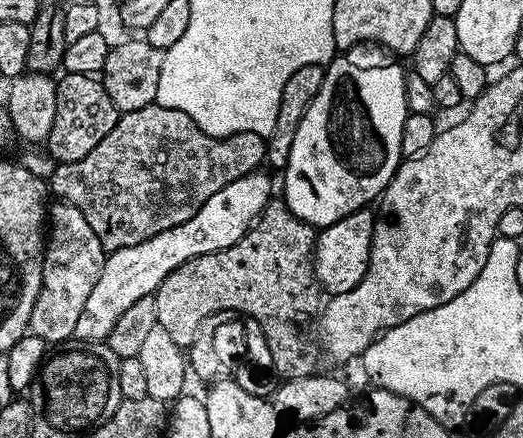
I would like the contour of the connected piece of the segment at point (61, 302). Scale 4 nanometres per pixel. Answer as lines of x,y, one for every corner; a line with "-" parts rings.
55,201
48,210
46,253
42,256
42,287
36,296
36,304
32,304
28,333
47,344
62,342
65,338
73,339
80,312
84,312
84,304
96,280
100,280
106,256
107,251
102,249
100,240
96,240
96,232
92,232
88,220
84,220
84,212
67,202

